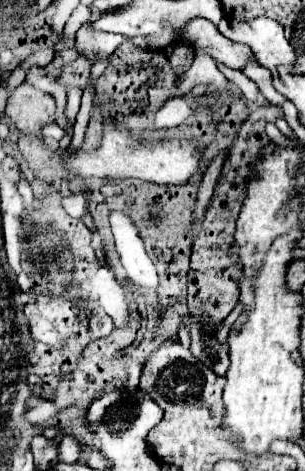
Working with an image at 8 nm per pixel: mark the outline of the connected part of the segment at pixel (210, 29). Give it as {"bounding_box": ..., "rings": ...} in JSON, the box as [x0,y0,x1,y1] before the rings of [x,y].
{"bounding_box":[179,18,255,70],"rings":[[[205,18],[189,20],[179,34],[179,42],[187,46],[203,48],[215,60],[223,62],[233,70],[243,70],[247,62],[255,60],[255,54],[247,44],[227,40],[217,32],[217,26]]]}

